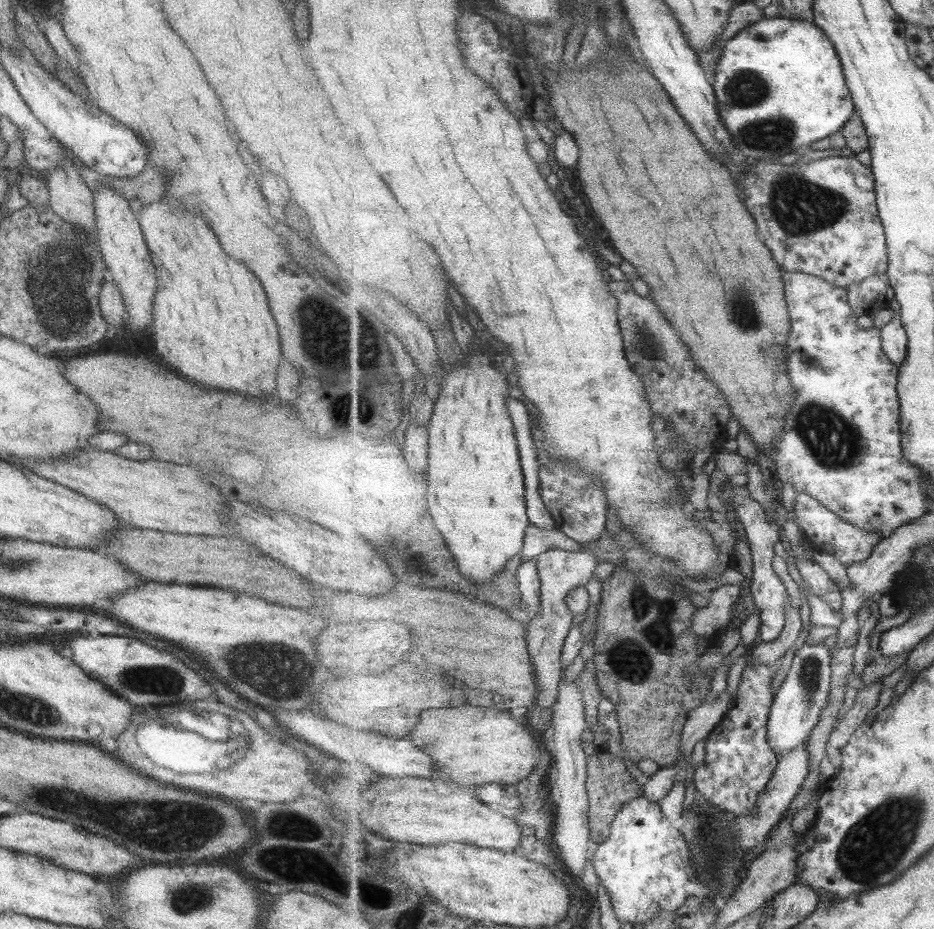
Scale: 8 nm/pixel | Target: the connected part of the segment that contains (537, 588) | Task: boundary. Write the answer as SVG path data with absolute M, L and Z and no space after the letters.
M536 559L521 563L517 577L524 608L530 616L535 616L542 610L542 582Z

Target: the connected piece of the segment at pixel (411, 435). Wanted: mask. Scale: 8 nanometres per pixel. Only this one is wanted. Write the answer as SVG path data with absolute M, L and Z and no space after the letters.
M410 422L405 431L402 448L405 459L413 472L426 472L430 467L429 456L429 436L426 425L417 425Z

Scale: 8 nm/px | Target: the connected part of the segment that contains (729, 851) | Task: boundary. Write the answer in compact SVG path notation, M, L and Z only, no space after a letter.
M703 797L701 802L694 801L688 812L683 809L681 812L681 820L678 823L690 856L688 870L693 872L691 875L697 882L703 884L704 891L711 892L713 896L715 896L718 905L720 905L721 902L729 902L729 900L733 898L733 894L737 892L737 888L741 888L745 876L750 873L750 866L747 866L747 868L743 866L743 856L753 852L753 850L751 850L751 848L742 848L740 844L736 842L736 830L732 828L734 825L734 818L735 815L733 813L727 812L723 808L713 806Z

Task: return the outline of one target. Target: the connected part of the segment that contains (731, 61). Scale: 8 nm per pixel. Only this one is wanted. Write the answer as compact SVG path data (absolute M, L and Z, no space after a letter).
M772 17L753 23L751 26L742 30L737 34L736 38L725 44L720 63L718 64L717 74L715 75L714 87L718 100L717 108L723 117L724 123L734 136L736 144L736 152L745 156L751 156L761 161L770 161L777 156L787 154L787 148L791 150L799 150L801 146L809 146L818 140L827 139L828 136L841 131L847 122L856 116L856 104L844 73L844 64L841 57L837 53L836 46L829 39L824 29L819 27L815 22L807 22L807 20L788 19L781 17Z

